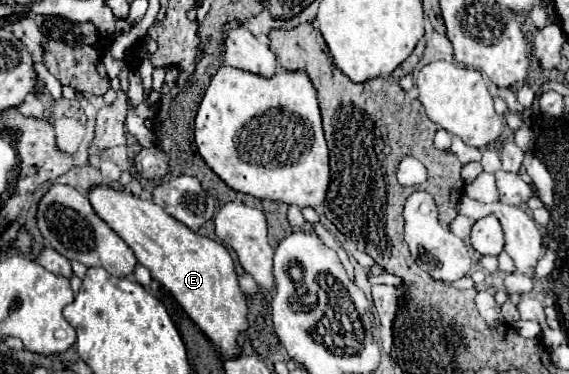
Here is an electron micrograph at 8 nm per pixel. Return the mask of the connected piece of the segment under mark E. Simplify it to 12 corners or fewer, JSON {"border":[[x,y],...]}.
{"border":[[87,196],[223,354],[247,304],[227,248],[153,200]]}

